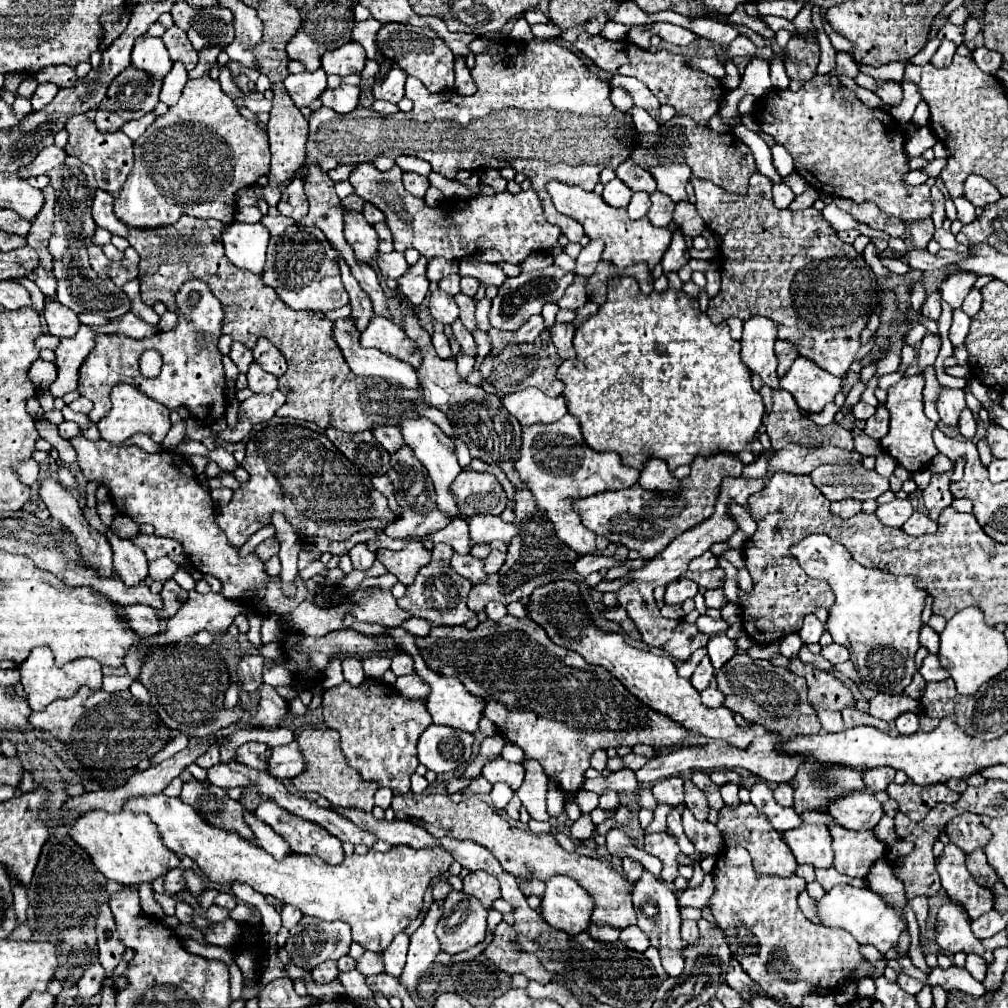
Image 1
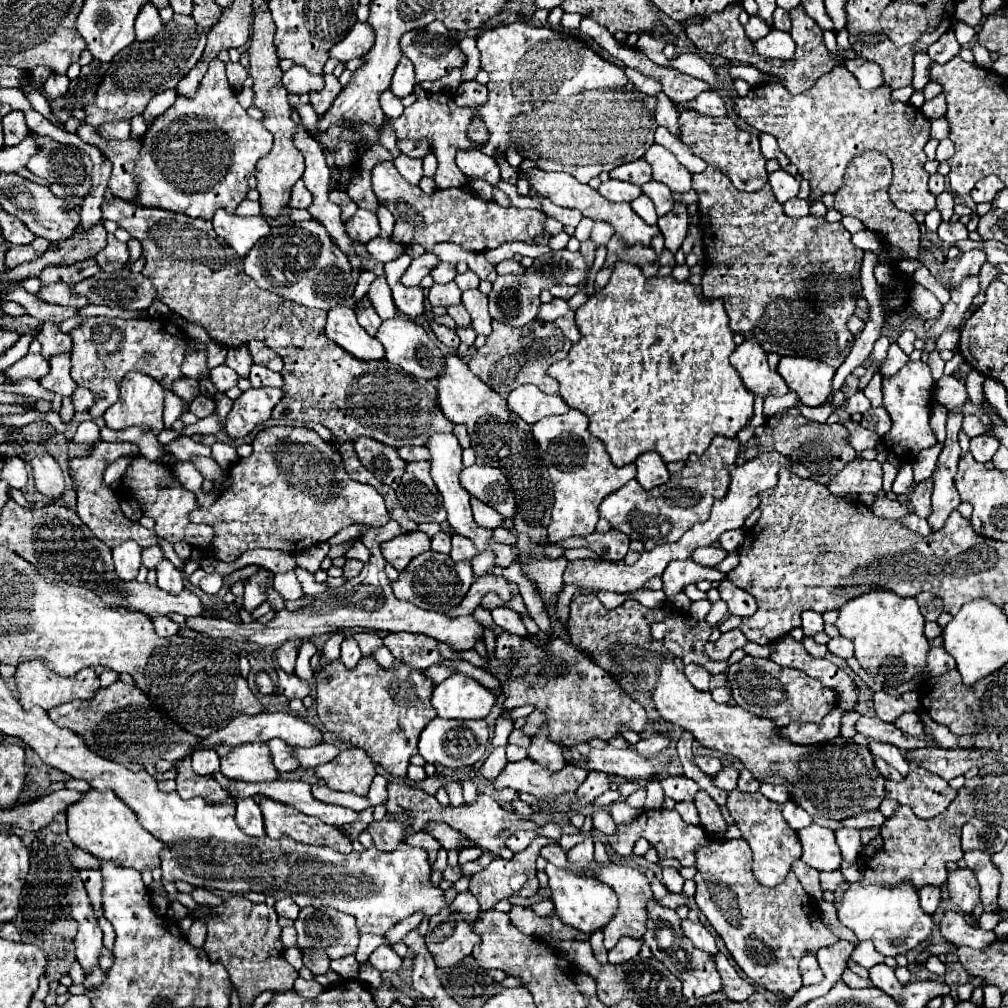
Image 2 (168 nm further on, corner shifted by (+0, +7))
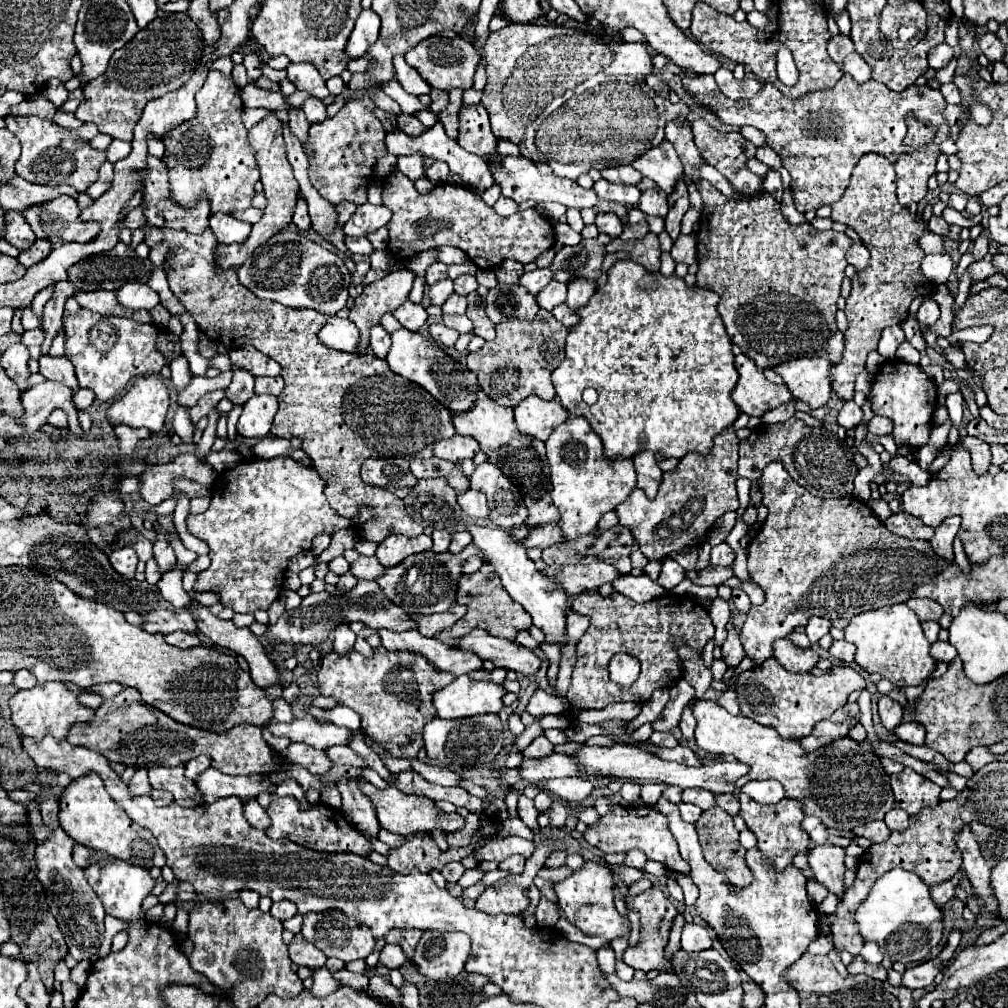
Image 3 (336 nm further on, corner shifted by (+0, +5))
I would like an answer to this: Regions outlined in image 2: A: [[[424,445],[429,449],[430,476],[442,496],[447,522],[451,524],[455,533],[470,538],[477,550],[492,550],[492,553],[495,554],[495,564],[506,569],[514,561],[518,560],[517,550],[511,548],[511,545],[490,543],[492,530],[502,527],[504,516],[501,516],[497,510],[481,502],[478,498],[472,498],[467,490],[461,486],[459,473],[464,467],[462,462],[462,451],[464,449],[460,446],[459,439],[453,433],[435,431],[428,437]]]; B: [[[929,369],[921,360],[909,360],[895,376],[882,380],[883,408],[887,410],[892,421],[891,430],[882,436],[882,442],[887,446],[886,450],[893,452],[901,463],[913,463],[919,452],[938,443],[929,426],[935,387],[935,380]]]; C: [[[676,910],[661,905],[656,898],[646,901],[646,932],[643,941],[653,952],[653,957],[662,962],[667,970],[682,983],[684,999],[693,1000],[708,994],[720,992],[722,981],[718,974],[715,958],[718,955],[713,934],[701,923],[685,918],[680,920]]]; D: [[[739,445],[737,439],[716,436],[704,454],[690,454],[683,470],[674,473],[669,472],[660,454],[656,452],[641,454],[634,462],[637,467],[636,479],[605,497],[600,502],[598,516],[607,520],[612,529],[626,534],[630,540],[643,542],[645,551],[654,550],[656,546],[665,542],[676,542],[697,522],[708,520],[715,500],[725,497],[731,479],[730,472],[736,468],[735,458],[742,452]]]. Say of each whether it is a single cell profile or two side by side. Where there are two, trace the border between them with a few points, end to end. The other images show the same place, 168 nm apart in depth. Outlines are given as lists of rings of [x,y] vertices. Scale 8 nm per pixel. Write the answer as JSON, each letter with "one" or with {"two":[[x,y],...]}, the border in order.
{"A":{"two":[[471,497],[469,504],[473,520],[481,527],[488,528],[491,531]]},"B":"one","C":{"two":[[680,920],[679,925],[682,933],[695,946],[707,951],[713,957]]},"D":{"two":[[670,473],[667,481],[648,489],[641,486],[637,479]]}}

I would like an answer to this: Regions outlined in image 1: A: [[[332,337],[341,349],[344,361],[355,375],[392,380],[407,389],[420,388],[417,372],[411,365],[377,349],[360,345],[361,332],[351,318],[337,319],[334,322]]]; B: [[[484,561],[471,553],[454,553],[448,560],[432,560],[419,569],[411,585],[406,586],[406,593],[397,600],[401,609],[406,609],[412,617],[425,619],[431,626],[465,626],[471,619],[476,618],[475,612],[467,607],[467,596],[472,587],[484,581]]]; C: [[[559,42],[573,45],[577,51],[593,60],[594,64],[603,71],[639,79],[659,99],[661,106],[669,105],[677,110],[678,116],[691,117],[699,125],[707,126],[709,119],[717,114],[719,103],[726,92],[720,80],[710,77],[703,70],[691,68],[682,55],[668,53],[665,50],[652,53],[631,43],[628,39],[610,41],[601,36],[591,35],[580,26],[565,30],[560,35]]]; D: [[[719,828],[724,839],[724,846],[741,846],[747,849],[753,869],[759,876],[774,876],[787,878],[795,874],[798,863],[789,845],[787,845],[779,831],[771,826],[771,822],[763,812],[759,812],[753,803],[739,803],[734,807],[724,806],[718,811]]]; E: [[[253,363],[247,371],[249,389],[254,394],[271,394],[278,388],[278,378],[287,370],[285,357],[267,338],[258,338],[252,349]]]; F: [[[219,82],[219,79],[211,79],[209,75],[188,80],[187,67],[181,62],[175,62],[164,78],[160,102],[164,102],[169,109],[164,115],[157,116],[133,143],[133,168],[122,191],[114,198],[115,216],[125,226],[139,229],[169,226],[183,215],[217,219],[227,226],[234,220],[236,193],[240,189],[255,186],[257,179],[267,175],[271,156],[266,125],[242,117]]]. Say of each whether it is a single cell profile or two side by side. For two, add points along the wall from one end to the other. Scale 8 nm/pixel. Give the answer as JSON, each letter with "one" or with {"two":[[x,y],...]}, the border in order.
{"A":"one","B":{"two":[[449,561],[450,565],[459,574],[465,576],[474,585]]},"C":"one","D":"one","E":{"two":[[253,362],[256,362],[265,370],[278,377]]},"F":{"two":[[187,79],[180,97],[169,107]]}}

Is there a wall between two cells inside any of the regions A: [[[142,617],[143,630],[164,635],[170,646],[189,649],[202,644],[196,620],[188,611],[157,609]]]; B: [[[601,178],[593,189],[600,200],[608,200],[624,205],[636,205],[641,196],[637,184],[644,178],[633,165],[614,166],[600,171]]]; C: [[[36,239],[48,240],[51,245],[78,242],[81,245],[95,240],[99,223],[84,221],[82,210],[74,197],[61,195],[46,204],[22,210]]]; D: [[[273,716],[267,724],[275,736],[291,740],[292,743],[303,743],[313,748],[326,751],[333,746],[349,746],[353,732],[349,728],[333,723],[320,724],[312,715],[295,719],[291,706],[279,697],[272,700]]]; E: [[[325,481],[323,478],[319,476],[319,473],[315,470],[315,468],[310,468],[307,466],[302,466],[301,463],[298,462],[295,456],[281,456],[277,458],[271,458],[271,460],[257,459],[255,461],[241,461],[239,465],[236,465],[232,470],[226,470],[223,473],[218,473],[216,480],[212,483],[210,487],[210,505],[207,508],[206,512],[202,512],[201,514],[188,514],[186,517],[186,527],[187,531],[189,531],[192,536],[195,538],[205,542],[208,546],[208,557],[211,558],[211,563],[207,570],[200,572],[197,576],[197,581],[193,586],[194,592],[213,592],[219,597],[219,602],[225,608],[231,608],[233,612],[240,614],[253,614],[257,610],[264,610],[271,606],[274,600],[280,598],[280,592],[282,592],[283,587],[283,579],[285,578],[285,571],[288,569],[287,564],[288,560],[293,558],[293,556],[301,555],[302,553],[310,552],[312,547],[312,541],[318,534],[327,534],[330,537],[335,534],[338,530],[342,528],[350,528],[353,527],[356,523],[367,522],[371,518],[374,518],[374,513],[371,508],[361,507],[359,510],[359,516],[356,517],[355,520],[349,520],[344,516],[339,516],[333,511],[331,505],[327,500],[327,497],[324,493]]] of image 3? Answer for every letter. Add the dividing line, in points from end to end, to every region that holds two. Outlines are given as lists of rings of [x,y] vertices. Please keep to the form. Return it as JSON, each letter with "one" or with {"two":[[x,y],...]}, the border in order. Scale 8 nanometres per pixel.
{"A":{"two":[[196,633],[178,630],[164,635]]},"B":{"two":[[603,178],[618,183],[636,185]]},"C":"one","D":{"two":[[295,719],[288,722],[271,722],[268,724]]},"E":"one"}

